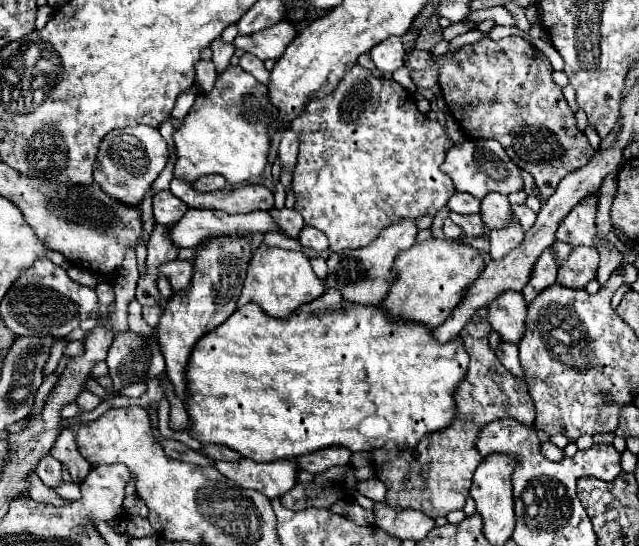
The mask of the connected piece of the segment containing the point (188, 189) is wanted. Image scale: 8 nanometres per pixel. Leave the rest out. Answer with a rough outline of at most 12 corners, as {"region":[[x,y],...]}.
{"region":[[174,177],[170,191],[192,209],[270,211],[272,191],[244,185],[202,193]]}

